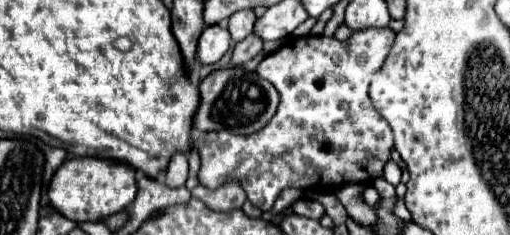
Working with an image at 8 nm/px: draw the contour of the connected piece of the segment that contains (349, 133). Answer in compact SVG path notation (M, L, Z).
M369 28L353 32L347 42L325 36L289 38L279 50L267 54L259 62L255 74L269 80L277 88L281 96L279 110L271 118L269 126L249 136L237 136L231 132L201 132L195 140L201 156L201 168L197 172L199 184L215 190L225 182L239 182L247 198L265 212L273 208L279 192L289 186L333 194L345 182L367 182L369 178L375 180L383 176L383 166L391 158L389 152L393 148L393 132L369 100L369 82L375 70L381 70L393 40L393 30Z

